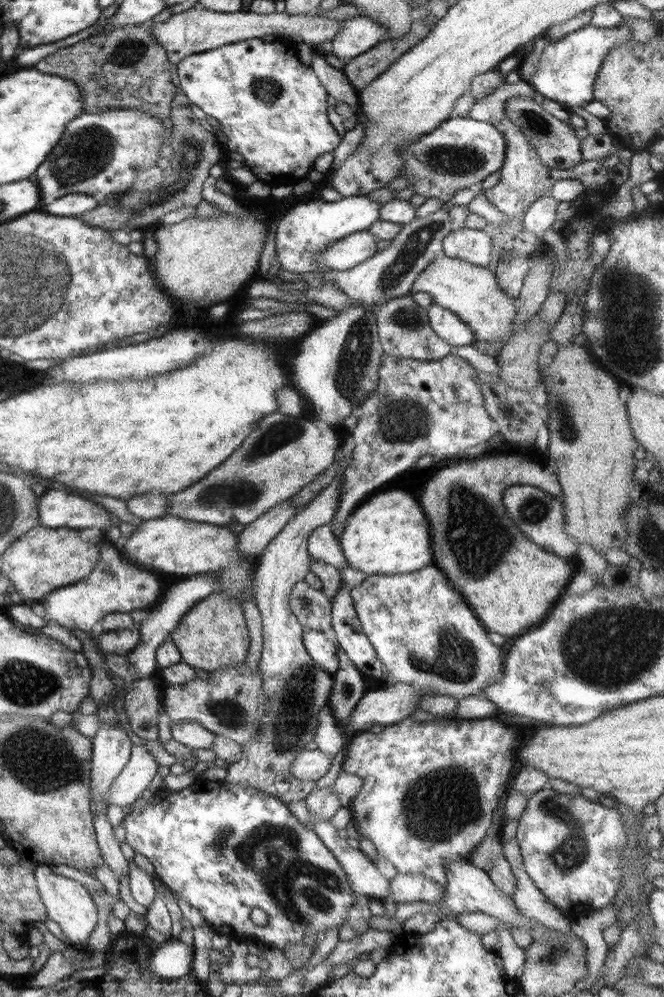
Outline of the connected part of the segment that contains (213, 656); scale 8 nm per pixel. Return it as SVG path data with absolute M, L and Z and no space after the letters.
M220 590L210 593L183 614L170 637L181 652L182 662L208 673L238 666L244 662L249 651L249 630L241 604Z

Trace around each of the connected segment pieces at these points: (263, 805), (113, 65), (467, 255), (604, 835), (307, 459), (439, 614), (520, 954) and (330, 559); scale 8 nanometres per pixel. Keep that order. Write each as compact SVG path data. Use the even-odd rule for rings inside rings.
M198 776L196 780L188 787L179 791L161 790L157 792L150 800L144 800L140 797L133 802L132 811L124 816L124 828L126 831L126 842L132 846L136 853L143 854L153 864L154 877L162 882L163 886L176 892L182 900L188 902L190 906L196 908L202 914L205 922L216 932L229 936L239 936L249 942L258 942L270 947L284 951L290 945L314 945L318 934L325 933L328 929L347 924L350 918L348 911L355 904L355 894L350 890L350 882L346 878L346 872L341 867L338 859L329 851L329 848L320 840L320 837L310 828L306 827L294 814L288 809L288 805L279 798L270 796L257 788L235 784L232 786L224 781L214 781ZM253 908L262 909L268 915L268 924L266 926L256 926L250 918Z
M151 22L116 27L46 56L33 68L73 80L83 94L86 113L108 109L136 109L157 119L171 116L176 86L170 77L170 62L165 48L152 36Z
M464 227L450 231L443 240L443 252L450 258L459 258L476 266L492 267L495 260L493 240L487 230Z
M552 788L536 791L520 815L516 840L521 848L525 873L535 886L556 906L566 920L573 921L582 915L598 912L611 906L616 892L622 886L621 850L627 843L627 834L620 813L582 794L567 794Z
M268 414L226 462L190 488L169 495L168 514L223 527L236 522L250 524L330 469L341 446L341 434L342 431L312 423L305 415Z
M435 564L408 574L368 574L362 584L351 587L351 597L361 627L384 664L384 682L412 685L414 690L426 695L450 696L459 701L478 694L499 680L505 654L502 654L502 648L490 641L476 614L454 588L447 575Z
M496 929L496 953L502 960L504 972L511 978L518 979L524 972L526 963L525 950L516 945L510 929Z
M330 524L320 526L310 534L307 551L312 558L323 560L336 568L343 569L348 566L346 557L342 554L339 538L332 532Z

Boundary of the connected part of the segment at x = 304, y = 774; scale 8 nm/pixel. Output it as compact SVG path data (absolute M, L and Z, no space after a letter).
M320 749L301 750L294 759L291 774L303 781L317 781L326 776L332 766L329 754Z

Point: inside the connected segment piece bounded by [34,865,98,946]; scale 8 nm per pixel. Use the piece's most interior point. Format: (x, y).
(67, 902)

